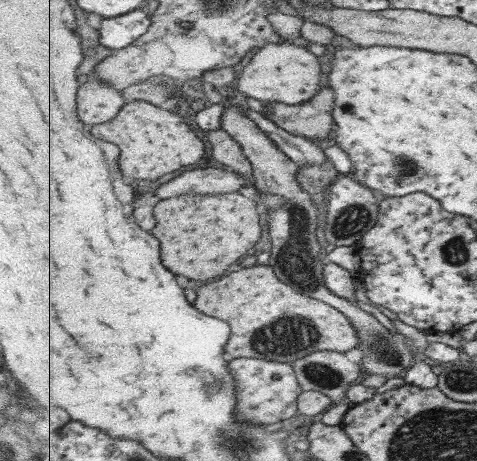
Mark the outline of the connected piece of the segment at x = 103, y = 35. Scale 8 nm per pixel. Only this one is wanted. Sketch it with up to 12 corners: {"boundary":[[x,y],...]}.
{"boundary":[[140,8],[104,19],[100,41],[120,50],[141,38],[152,25]]}

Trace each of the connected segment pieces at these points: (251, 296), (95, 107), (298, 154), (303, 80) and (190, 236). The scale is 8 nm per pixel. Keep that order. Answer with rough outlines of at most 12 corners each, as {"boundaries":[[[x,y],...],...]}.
{"boundaries":[[[271,266],[199,290],[233,326],[235,358],[293,363],[347,352],[346,313],[295,292]],[[94,78],[80,85],[79,116],[91,127],[126,104],[121,90]],[[262,112],[246,116],[299,166],[326,163],[312,140],[283,130]],[[291,43],[249,56],[237,89],[301,104],[323,84],[320,57]],[[179,196],[155,208],[163,262],[223,276],[261,238],[256,198]]]}

